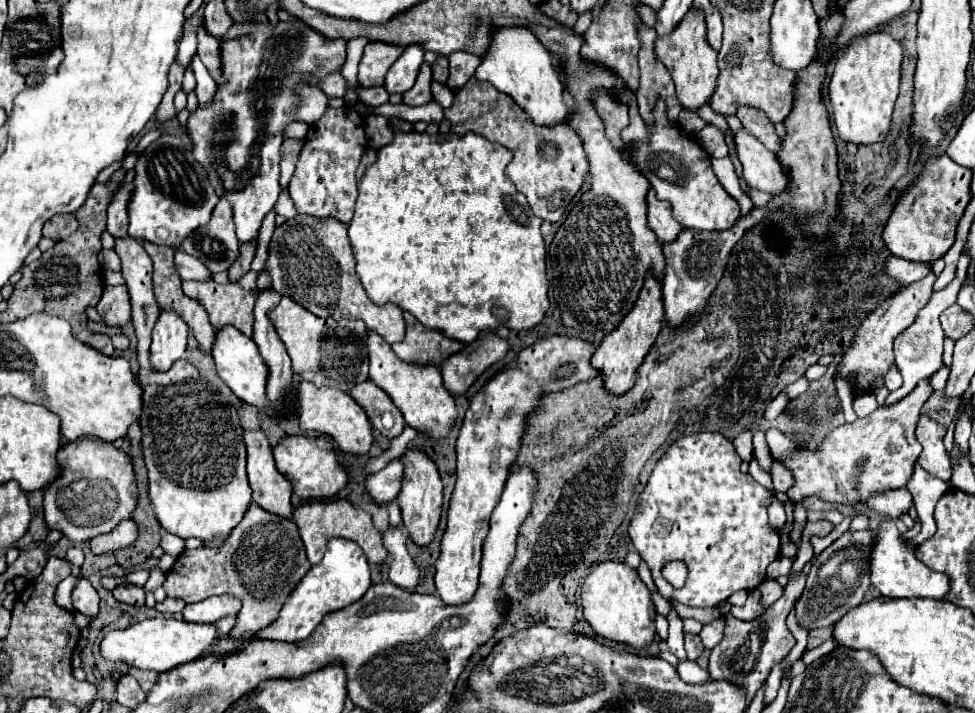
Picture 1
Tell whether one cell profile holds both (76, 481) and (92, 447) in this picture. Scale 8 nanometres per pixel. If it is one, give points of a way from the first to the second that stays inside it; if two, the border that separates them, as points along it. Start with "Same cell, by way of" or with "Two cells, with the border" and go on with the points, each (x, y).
Same cell, by way of (81, 463)

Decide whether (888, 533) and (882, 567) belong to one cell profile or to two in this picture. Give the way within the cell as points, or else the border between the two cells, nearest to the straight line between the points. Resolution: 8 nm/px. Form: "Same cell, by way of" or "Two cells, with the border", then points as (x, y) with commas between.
Same cell, by way of (887, 562)

